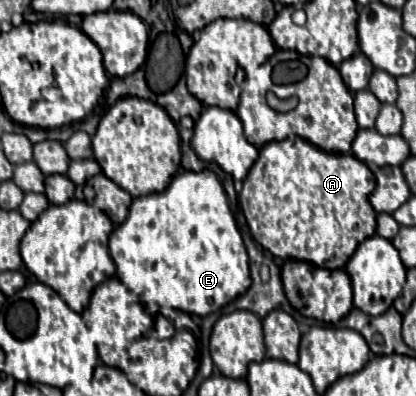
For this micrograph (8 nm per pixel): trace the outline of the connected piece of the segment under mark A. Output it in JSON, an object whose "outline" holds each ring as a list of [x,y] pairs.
{"outline":[[[290,135],[286,137],[284,141],[270,141],[266,143],[262,149],[260,149],[260,155],[256,159],[256,163],[252,165],[250,173],[246,175],[244,179],[244,187],[242,187],[242,193],[240,193],[240,207],[244,211],[244,217],[248,221],[248,227],[250,227],[250,233],[252,237],[266,249],[270,251],[274,257],[280,257],[280,259],[300,259],[300,261],[310,261],[312,265],[318,265],[322,269],[342,269],[346,265],[346,261],[352,257],[354,249],[366,239],[366,237],[372,237],[376,233],[376,211],[372,209],[368,197],[370,193],[374,191],[374,175],[372,171],[368,169],[366,163],[362,163],[360,159],[356,159],[354,155],[348,155],[348,153],[326,153],[322,149],[318,149],[316,145],[308,143],[306,139],[298,137],[298,135]]]}

